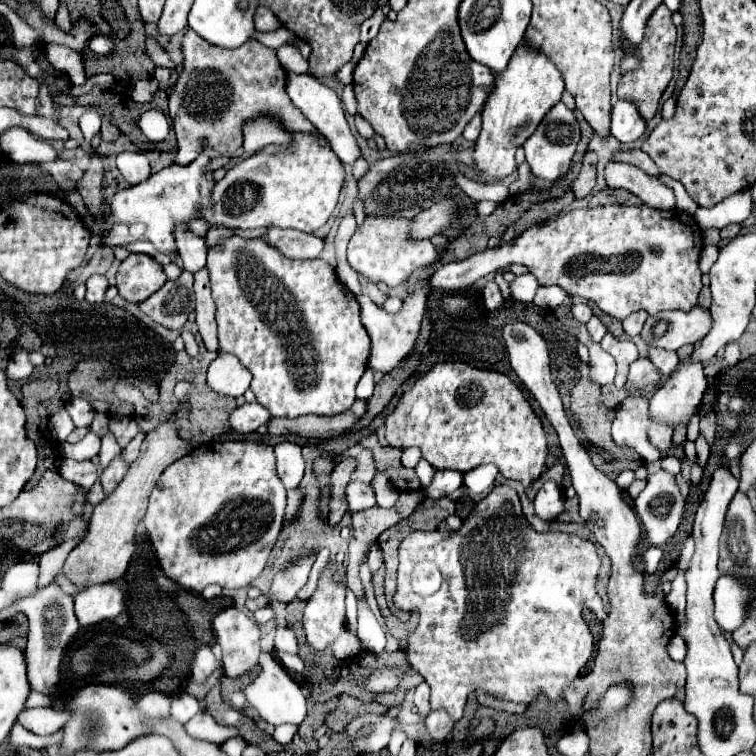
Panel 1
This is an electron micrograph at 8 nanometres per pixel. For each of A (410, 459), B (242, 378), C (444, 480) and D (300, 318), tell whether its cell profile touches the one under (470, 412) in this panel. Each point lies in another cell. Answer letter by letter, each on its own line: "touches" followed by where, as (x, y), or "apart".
A: touches (414, 446)
B: apart
C: touches (451, 469)
D: apart

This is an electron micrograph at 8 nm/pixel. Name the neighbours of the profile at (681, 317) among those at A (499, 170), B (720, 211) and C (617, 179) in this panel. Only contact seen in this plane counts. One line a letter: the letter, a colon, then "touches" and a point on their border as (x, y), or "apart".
A: apart
B: apart
C: apart

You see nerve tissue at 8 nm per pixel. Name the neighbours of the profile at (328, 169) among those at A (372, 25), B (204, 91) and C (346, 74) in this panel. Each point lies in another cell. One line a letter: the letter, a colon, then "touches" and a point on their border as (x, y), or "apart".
A: apart
B: touches (307, 134)
C: apart

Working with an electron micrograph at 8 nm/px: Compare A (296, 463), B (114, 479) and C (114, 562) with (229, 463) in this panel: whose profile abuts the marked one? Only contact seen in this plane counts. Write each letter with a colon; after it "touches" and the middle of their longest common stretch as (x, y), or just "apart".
A: touches (275, 470)
B: apart
C: touches (158, 479)

